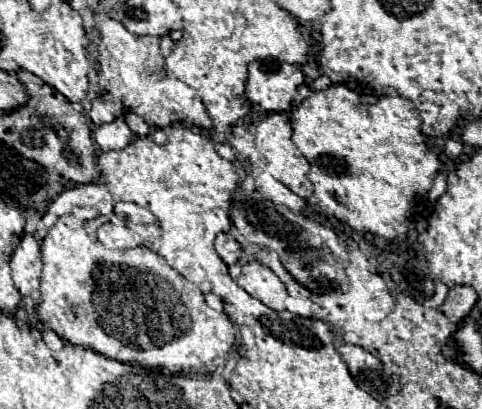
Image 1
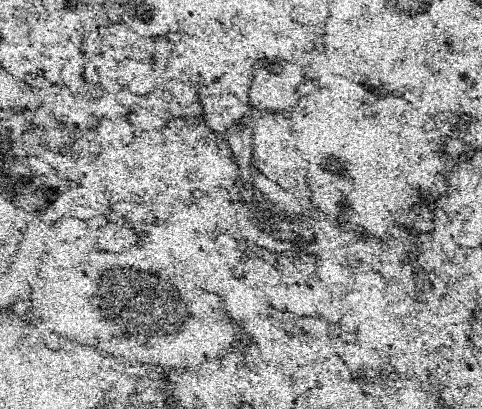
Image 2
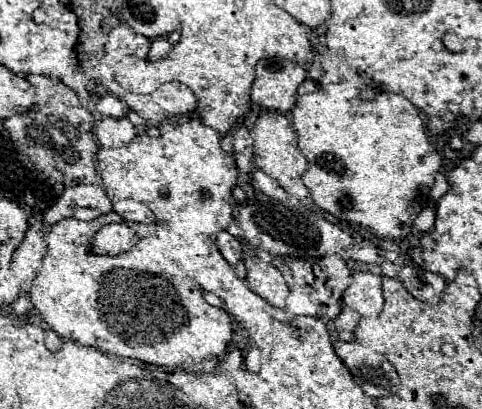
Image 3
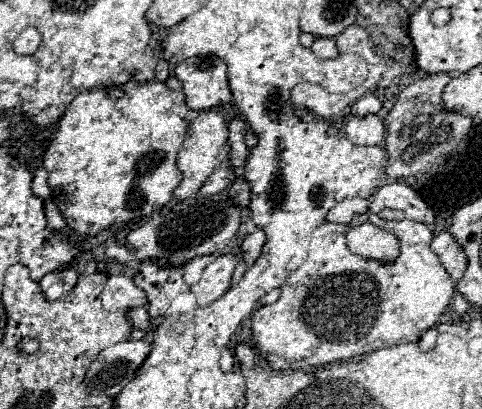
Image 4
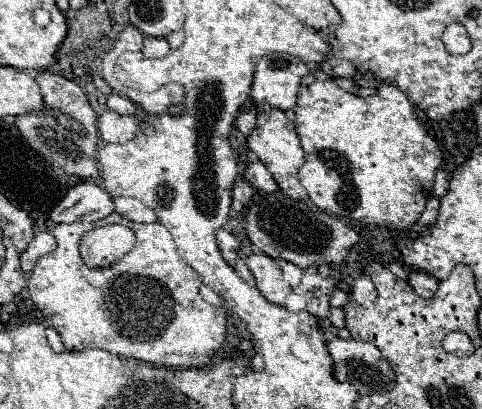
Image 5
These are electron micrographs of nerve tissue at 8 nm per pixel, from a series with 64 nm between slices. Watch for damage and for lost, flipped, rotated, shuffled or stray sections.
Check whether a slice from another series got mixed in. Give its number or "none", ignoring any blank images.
none

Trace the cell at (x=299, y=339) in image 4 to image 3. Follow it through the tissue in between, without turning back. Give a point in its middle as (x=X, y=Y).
(x=141, y=306)

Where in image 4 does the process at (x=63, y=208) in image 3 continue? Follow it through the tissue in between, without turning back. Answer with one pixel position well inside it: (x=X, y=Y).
(x=396, y=202)

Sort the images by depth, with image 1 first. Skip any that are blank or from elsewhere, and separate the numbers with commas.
1, 2, 3, 4, 5

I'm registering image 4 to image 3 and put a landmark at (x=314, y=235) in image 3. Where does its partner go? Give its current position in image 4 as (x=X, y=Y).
(x=167, y=235)

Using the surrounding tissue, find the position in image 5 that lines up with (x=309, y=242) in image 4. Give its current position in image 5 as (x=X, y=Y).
(x=172, y=242)

